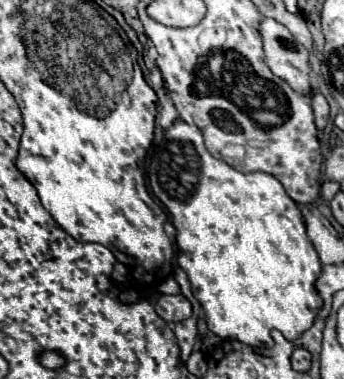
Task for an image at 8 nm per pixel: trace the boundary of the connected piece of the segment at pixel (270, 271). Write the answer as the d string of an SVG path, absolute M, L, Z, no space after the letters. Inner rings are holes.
M176 121L164 135L164 141L160 145L152 145L150 151L148 151L148 159L146 159L146 169L148 169L148 179L150 179L150 187L154 191L154 195L166 205L166 209L170 211L172 215L172 223L176 227L176 245L182 253L178 253L178 265L186 271L188 279L190 279L190 287L192 287L192 295L200 301L204 313L206 313L206 323L208 323L208 329L222 337L222 339L238 339L246 345L252 345L252 347L262 347L262 349L270 349L272 347L272 337L270 337L270 331L272 329L278 329L282 331L282 335L286 335L286 339L294 341L298 339L306 329L312 327L314 323L314 315L318 311L318 307L322 305L322 299L314 287L318 275L322 273L322 267L320 267L320 259L318 259L318 253L314 249L314 245L310 243L308 235L306 235L306 225L304 225L304 219L302 219L302 213L298 209L298 205L286 195L282 183L278 179L274 179L272 175L268 173L238 173L234 167L230 167L226 161L222 159L216 159L212 157L206 147L204 147L204 139L202 139L202 133L198 131L198 127L194 125L188 125L184 121Z

